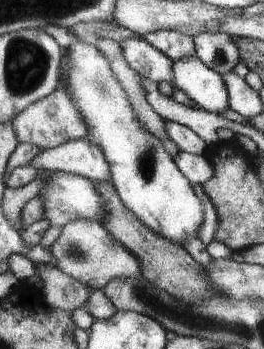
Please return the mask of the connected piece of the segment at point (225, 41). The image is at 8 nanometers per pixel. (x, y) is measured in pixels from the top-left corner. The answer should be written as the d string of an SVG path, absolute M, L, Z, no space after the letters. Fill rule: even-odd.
M219 32L199 33L195 43L195 54L222 75L231 72L235 64L240 61L239 50L232 35Z

